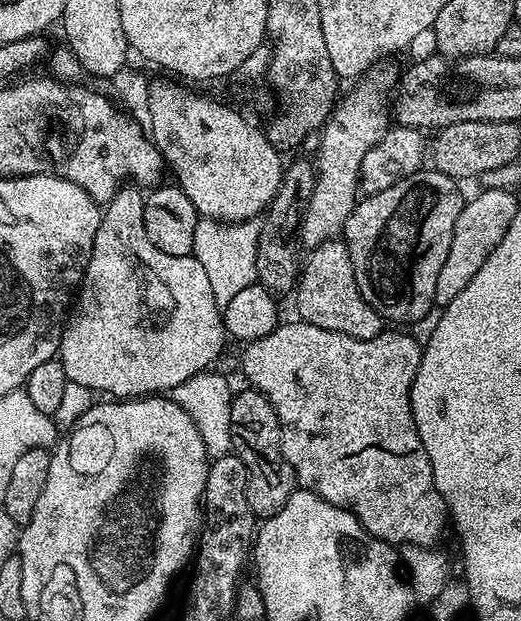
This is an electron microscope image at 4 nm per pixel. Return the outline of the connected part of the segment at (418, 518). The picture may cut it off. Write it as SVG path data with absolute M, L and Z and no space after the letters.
M300 320L282 321L267 336L248 343L241 354L241 370L252 389L258 390L267 400L271 400L271 408L275 408L275 416L279 416L281 425L281 447L287 464L297 477L298 487L311 490L323 500L350 510L363 524L363 528L371 536L390 544L408 544L410 546L438 545L445 526L447 530L447 511L443 496L439 496L439 488L435 488L435 480L431 472L431 460L423 448L423 440L419 440L419 432L415 428L415 416L411 412L411 384L415 380L415 372L419 372L419 360L423 349L422 343L415 341L412 333L400 334L400 329L377 334L371 340L359 340L355 336L347 336L343 332L331 332L327 328L315 328L315 324L307 324Z

